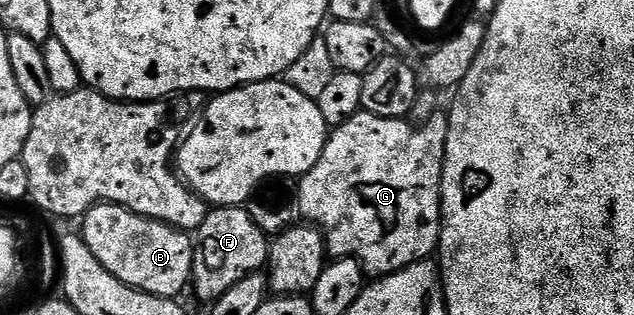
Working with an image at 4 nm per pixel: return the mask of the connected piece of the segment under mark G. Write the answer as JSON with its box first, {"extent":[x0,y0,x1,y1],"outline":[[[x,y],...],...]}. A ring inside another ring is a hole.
{"extent":[295,111,449,277],"outline":[[[360,111],[347,125],[339,125],[328,132],[325,140],[325,148],[319,157],[317,164],[306,175],[300,176],[297,187],[297,199],[295,206],[300,218],[306,224],[312,225],[322,232],[327,233],[327,251],[333,259],[357,259],[366,276],[384,277],[395,271],[402,271],[413,263],[419,263],[430,258],[429,255],[438,250],[441,241],[441,174],[445,163],[445,146],[447,145],[447,133],[449,132],[449,116],[439,113],[431,117],[431,121],[414,125],[409,119],[388,119],[387,117],[375,117],[366,111]]]}

